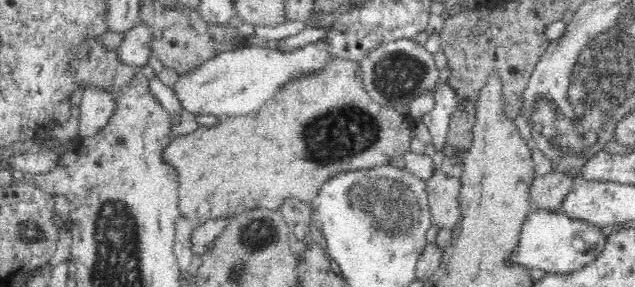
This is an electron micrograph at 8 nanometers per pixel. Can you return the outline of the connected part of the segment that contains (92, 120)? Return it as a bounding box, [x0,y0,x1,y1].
[78,87,116,138]

